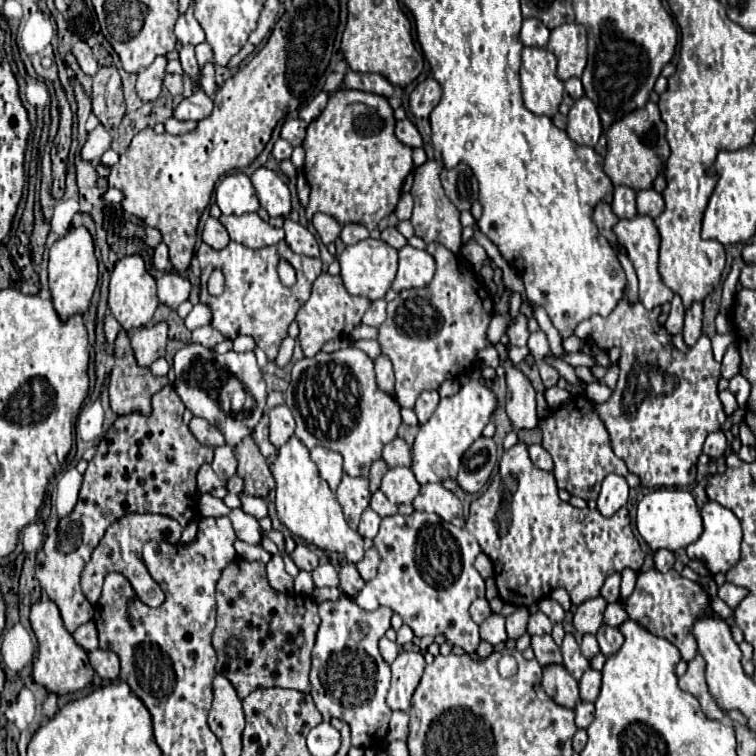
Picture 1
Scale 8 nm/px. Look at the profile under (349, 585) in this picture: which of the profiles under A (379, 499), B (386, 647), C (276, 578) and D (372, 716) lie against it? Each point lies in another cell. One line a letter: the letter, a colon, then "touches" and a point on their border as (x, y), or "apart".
A: apart
B: apart
C: apart
D: touches (349, 596)

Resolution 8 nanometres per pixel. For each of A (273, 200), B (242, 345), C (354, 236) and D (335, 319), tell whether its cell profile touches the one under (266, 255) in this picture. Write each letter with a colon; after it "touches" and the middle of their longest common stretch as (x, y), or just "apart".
A: apart
B: touches (247, 335)
C: apart
D: touches (309, 296)

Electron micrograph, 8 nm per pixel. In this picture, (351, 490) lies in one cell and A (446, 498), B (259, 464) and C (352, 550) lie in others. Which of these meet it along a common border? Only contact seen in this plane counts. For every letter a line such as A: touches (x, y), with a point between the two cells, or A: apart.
A: apart
B: apart
C: touches (343, 513)

